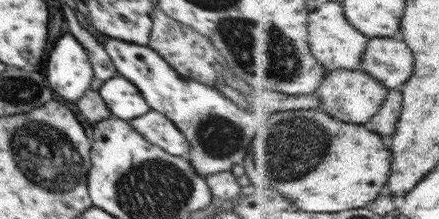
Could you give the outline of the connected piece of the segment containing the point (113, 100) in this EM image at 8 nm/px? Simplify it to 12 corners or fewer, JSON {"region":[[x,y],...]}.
{"region":[[119,74],[97,92],[113,117],[130,121],[151,109]]}

